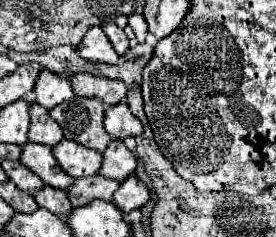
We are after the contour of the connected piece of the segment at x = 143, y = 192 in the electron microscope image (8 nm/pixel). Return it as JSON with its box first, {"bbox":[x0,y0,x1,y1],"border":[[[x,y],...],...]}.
{"bbox":[113,176,151,212],"border":[[[129,176],[127,180],[123,180],[119,190],[113,196],[113,202],[123,212],[131,212],[131,210],[143,208],[149,200],[151,200],[151,192],[137,176]]]}

